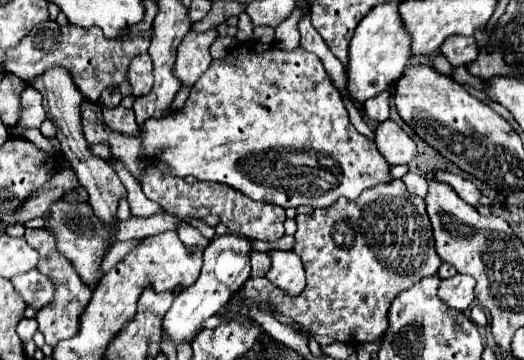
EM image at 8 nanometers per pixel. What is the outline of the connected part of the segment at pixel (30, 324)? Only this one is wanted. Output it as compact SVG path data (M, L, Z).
M22 319L22 321L18 323L18 327L16 327L16 331L18 331L18 335L20 335L22 341L30 341L30 339L34 337L36 329L38 329L36 319Z

